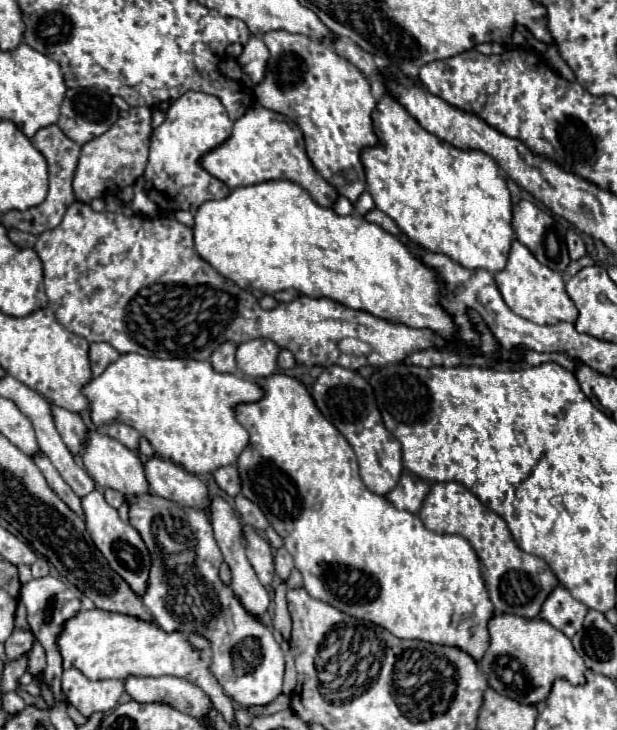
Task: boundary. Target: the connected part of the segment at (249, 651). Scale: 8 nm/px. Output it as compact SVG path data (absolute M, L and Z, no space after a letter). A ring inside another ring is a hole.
M138 494L138 496L124 496L126 504L130 506L130 524L140 532L142 540L146 542L150 556L152 556L152 572L148 592L144 594L144 606L158 622L158 626L166 632L198 632L210 640L212 648L212 674L224 688L224 692L242 708L250 706L268 706L282 694L282 680L284 680L284 654L280 644L274 640L272 630L252 618L236 598L232 598L230 588L226 588L218 578L218 568L222 564L222 552L212 536L210 518L204 510L198 508L184 508L176 502L170 502L156 494Z

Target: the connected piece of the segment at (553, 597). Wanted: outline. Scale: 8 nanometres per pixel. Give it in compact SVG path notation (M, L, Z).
M562 586L556 588L542 606L542 618L564 632L568 638L572 638L582 628L586 612L588 608L572 598L572 594Z

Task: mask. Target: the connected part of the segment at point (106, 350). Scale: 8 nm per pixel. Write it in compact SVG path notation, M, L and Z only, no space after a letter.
M98 342L98 344L90 344L90 362L92 362L92 372L94 376L102 374L102 370L106 370L106 366L110 366L110 362L116 362L120 358L120 354L106 342Z

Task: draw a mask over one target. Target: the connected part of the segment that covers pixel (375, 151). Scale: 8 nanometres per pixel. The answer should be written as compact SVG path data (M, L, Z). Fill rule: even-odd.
M384 94L372 112L372 118L378 134L378 146L362 150L362 164L366 170L366 190L372 194L376 208L388 214L422 250L446 254L456 264L470 270L482 268L492 274L502 272L514 242L514 230L506 176L496 160L480 150L458 150L446 140L430 134L390 94Z

